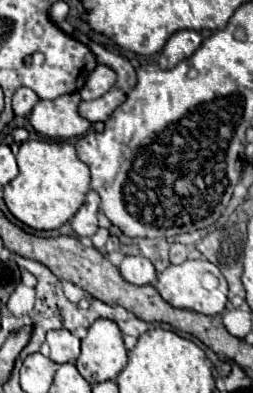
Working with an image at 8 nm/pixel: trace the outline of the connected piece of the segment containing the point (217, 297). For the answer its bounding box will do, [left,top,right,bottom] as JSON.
[156,261,228,315]

